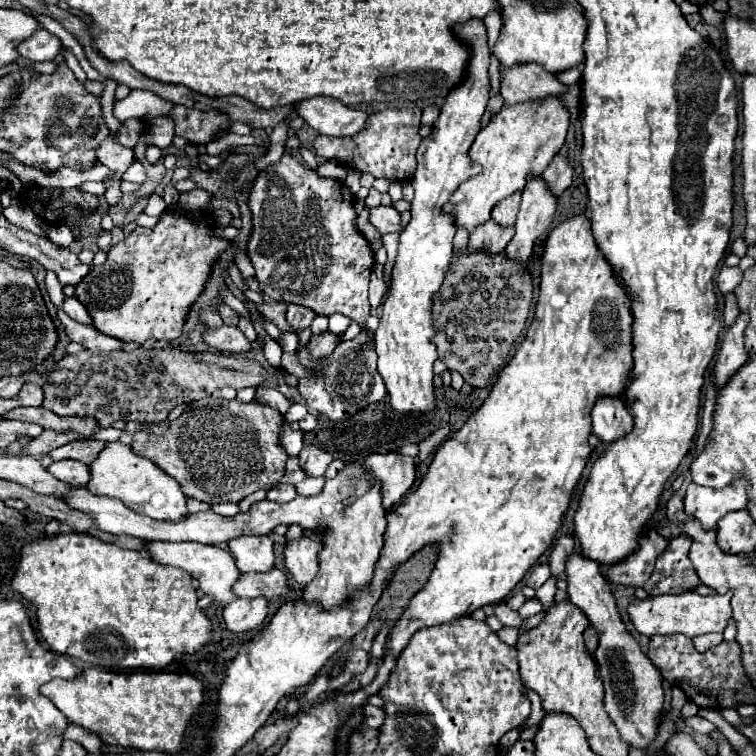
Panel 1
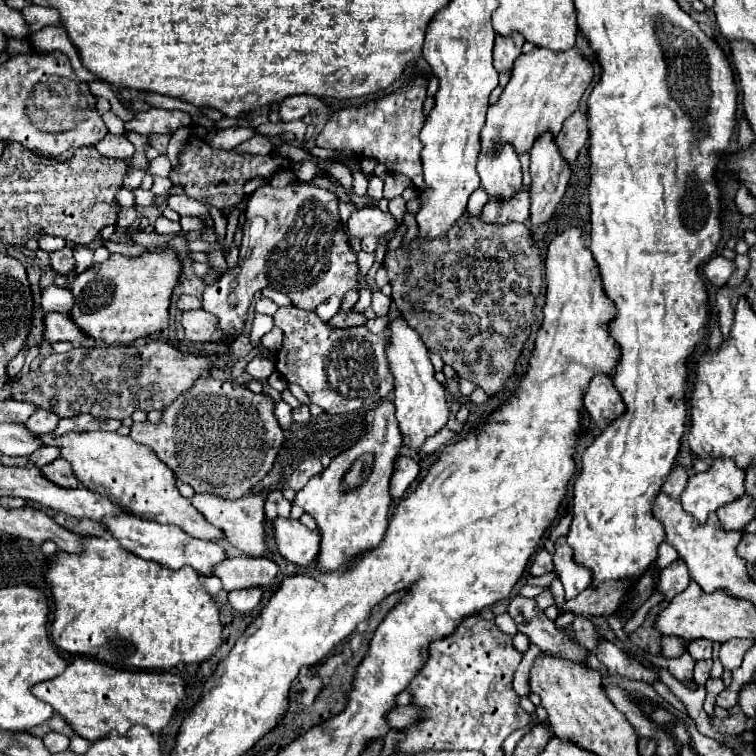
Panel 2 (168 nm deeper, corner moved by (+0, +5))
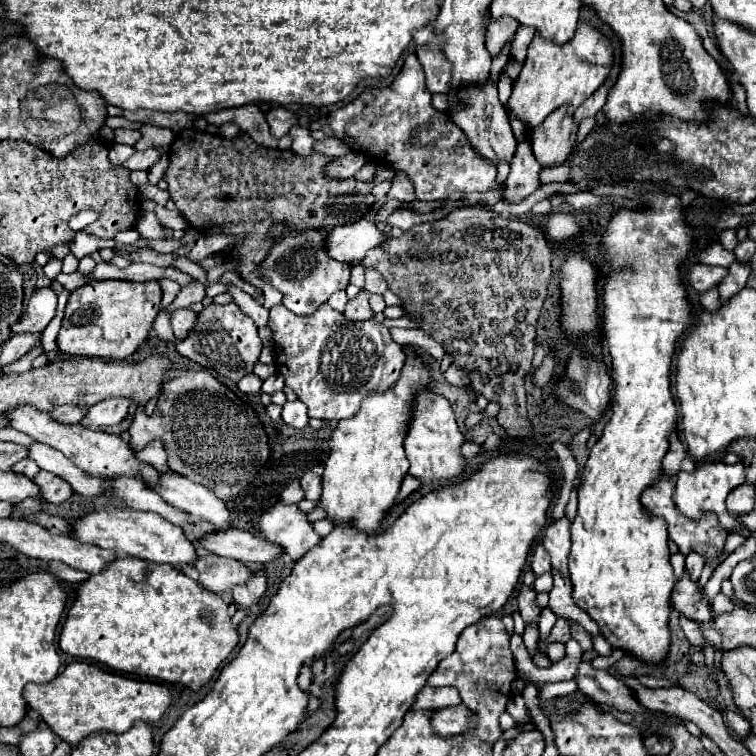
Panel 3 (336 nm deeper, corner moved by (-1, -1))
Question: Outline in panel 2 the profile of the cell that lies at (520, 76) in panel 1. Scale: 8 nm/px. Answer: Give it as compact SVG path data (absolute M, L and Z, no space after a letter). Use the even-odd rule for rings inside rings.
M512 35L510 39L496 37L494 67L498 73L514 69L514 61L522 55L522 45L524 45L524 39L520 39L520 35Z

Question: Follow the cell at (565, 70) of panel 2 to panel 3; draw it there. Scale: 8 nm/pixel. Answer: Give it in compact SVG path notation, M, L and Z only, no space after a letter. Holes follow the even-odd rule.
M579 21L573 39L563 45L555 45L553 41L547 41L539 33L535 33L527 49L527 59L521 75L513 85L509 113L515 113L527 127L537 127L553 109L561 105L569 105L569 113L573 113L607 79L611 65L611 41L591 23Z

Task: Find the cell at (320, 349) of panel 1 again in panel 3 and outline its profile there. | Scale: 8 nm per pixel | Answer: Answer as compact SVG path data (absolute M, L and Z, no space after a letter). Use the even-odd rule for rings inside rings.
M359 291L357 297L349 299L347 307L345 307L345 317L349 321L367 321L373 317L373 311L369 307L369 293L367 291Z

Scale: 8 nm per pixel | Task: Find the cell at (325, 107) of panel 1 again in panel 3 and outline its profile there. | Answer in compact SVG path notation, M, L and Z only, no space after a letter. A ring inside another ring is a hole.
M271 107L271 109L265 113L265 119L267 119L267 123L269 123L269 127L271 127L271 135L273 135L275 139L281 139L283 135L289 133L289 129L291 129L293 125L297 125L295 113L291 113L291 111L283 109L283 107Z

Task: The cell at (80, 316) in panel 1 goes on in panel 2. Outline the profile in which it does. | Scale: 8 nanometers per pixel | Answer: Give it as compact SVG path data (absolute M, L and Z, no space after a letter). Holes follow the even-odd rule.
M50 285L42 289L42 309L46 313L58 311L58 313L70 313L74 307L74 297L70 289L62 289L56 285Z

